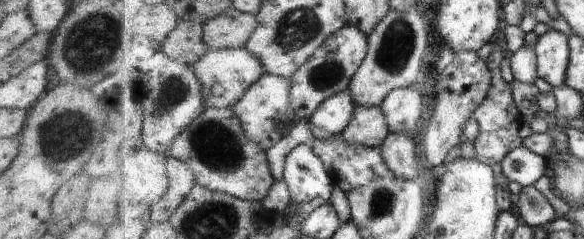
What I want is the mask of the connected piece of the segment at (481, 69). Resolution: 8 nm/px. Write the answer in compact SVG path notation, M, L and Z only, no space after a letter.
M462 51L456 54L454 61L441 73L438 88L438 97L433 116L426 127L423 136L421 154L426 167L436 167L436 175L446 175L446 159L450 151L460 145L464 127L470 117L488 97L492 87L492 70L487 61L482 61L474 51Z

